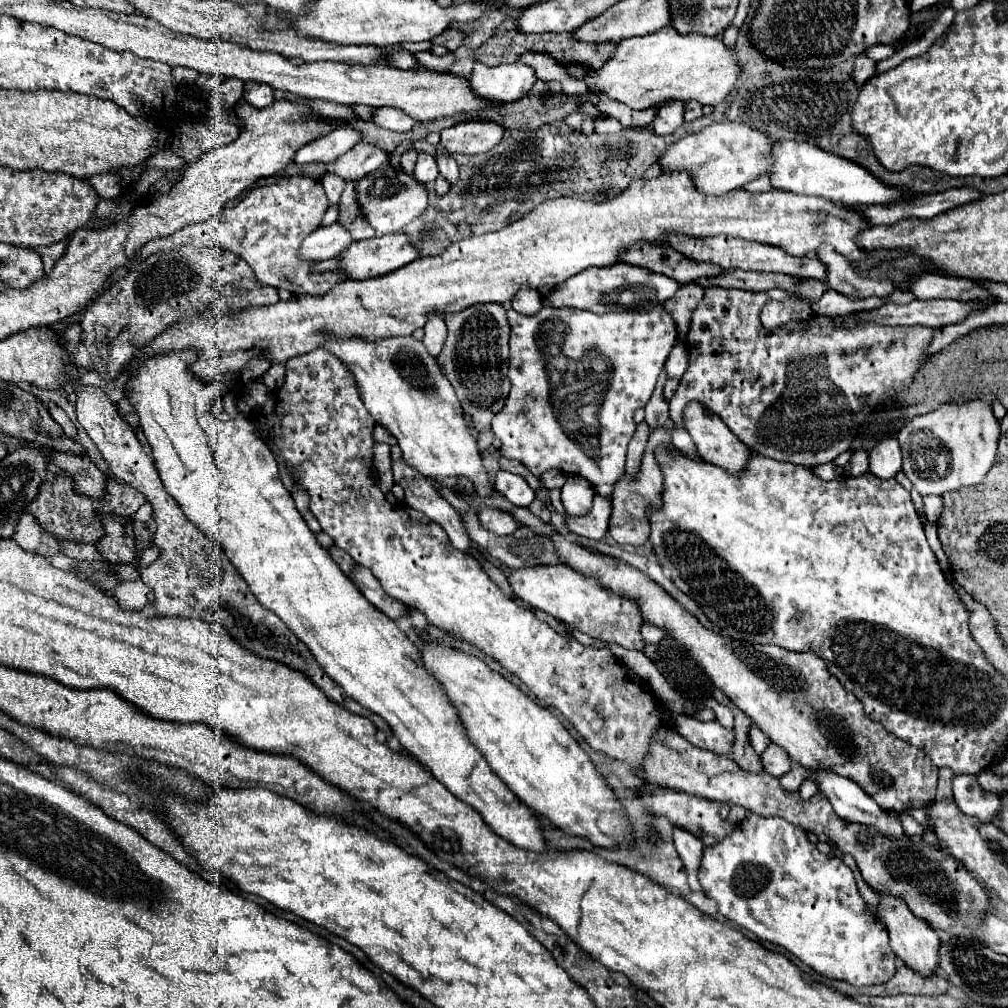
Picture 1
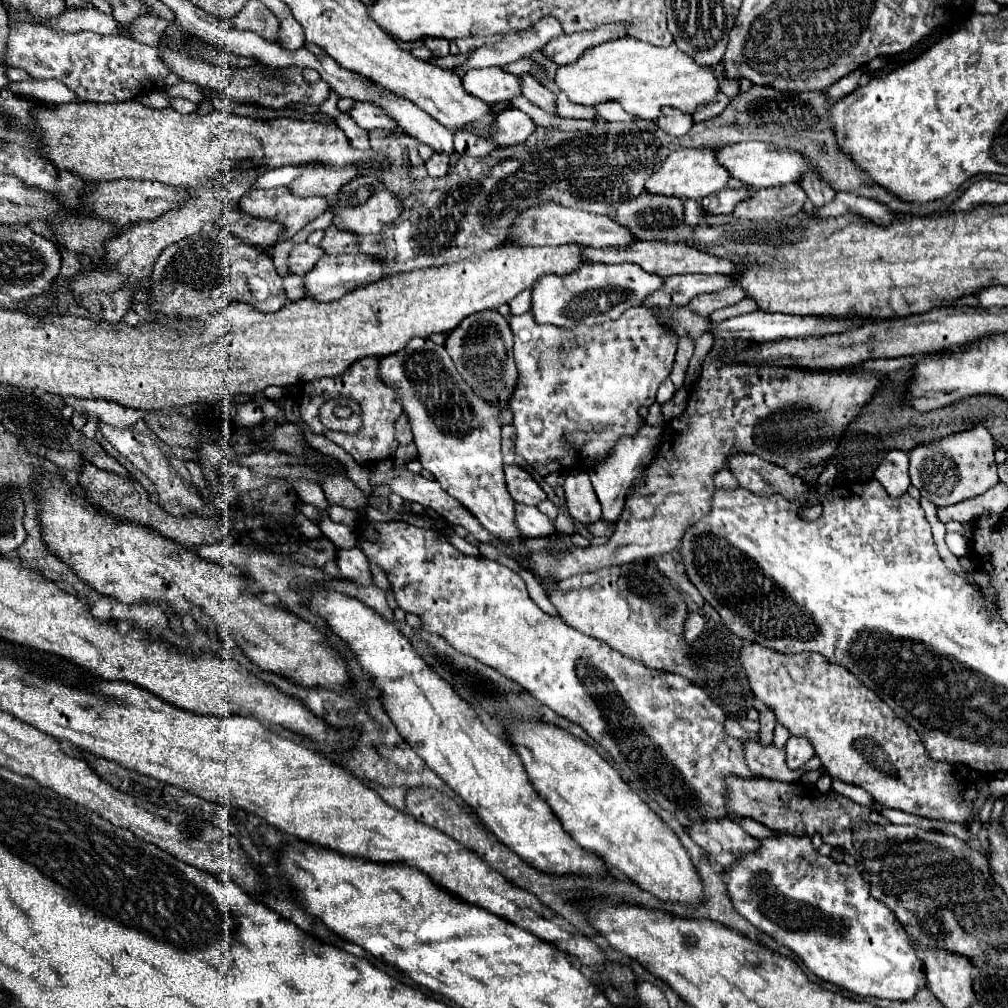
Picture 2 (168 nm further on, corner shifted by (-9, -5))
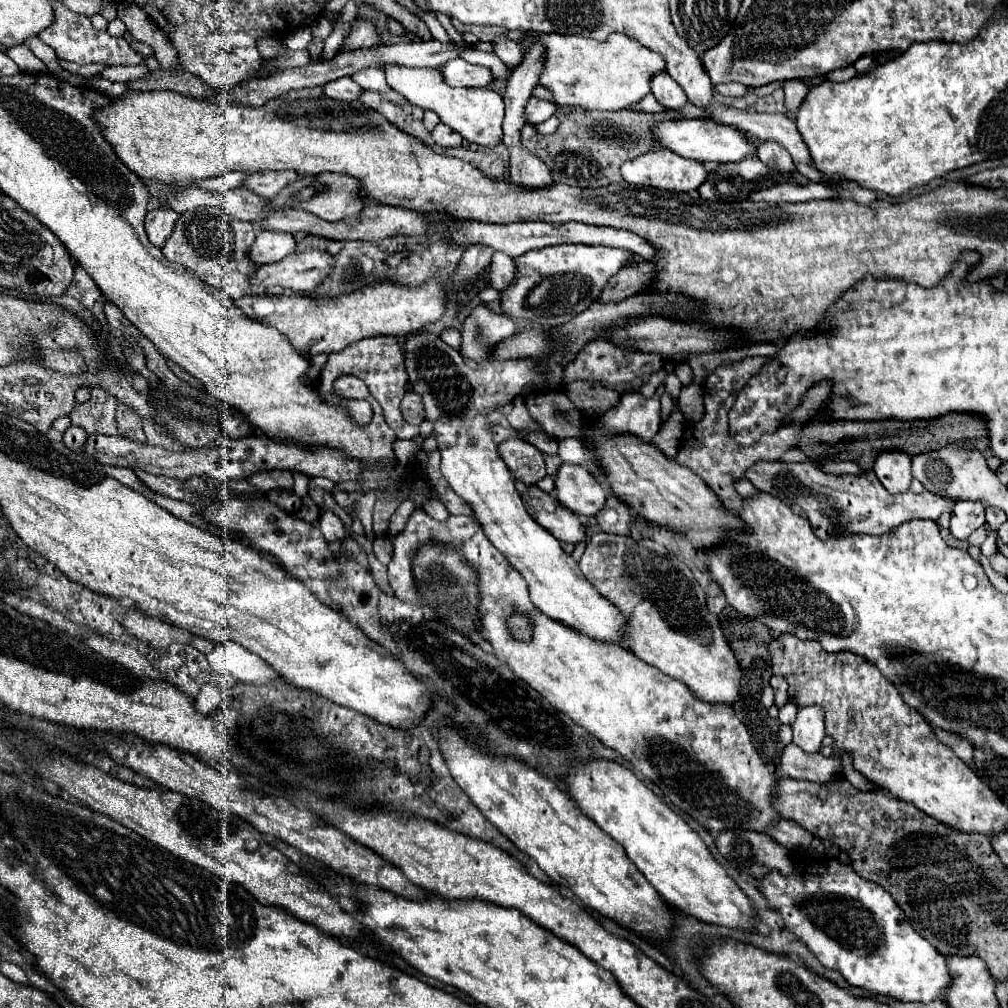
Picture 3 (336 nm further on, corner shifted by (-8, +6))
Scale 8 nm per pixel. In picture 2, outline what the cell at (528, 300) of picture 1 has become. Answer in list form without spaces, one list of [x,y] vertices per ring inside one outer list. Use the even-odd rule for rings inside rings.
[[[520,292],[514,300],[510,300],[510,312],[512,314],[526,314],[530,312],[530,292]]]

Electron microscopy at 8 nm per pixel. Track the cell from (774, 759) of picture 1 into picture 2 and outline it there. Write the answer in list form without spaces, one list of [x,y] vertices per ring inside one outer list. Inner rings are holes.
[[[792,736],[786,742],[784,750],[786,750],[786,760],[790,768],[800,768],[814,756],[812,744],[808,740],[802,740],[802,736]]]

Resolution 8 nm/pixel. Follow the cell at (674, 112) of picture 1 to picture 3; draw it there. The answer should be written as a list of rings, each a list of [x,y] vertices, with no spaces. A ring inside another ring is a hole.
[[[659,73],[657,77],[653,77],[653,95],[669,111],[677,111],[687,103],[683,89],[667,73]]]

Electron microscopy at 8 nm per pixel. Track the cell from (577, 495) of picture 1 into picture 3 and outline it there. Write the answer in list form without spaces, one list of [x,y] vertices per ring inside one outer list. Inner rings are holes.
[[[561,465],[555,475],[555,487],[559,503],[577,515],[597,515],[607,499],[603,485],[579,465]]]

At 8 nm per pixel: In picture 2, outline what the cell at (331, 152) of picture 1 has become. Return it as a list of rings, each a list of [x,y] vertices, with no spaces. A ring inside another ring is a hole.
[[[274,168],[268,170],[266,174],[262,174],[258,178],[256,184],[252,184],[252,188],[276,188],[276,186],[288,186],[294,178],[298,178],[306,168]]]

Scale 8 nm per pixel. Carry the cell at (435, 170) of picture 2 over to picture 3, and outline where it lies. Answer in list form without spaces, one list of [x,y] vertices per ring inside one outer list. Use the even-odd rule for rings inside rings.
[[[439,123],[433,129],[433,143],[437,147],[459,147],[461,141],[463,141],[463,137],[457,131],[453,131],[447,125],[443,125],[443,123]]]

